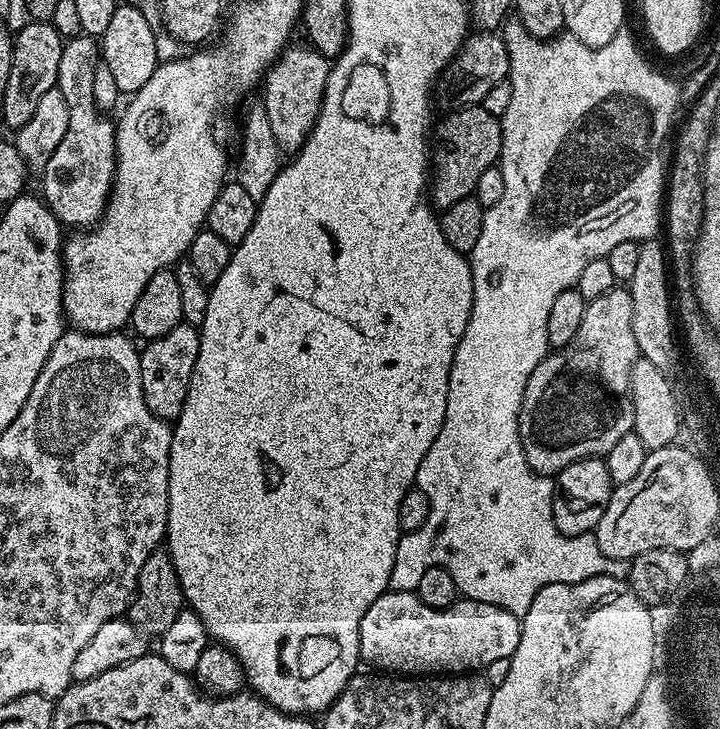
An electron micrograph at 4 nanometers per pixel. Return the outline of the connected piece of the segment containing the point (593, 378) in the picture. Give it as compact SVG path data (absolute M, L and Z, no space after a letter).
M617 286L611 288L606 294L602 294L602 298L594 298L587 301L582 314L582 326L578 326L578 334L574 334L574 338L569 342L567 348L549 351L544 360L538 362L538 366L534 366L534 374L530 374L530 382L526 382L526 390L520 407L520 441L526 454L526 462L535 472L541 472L544 476L555 477L556 473L563 470L566 466L570 466L579 460L584 460L588 456L603 457L604 453L610 450L610 446L614 446L614 442L618 442L618 438L622 438L622 434L632 431L634 406L632 405L630 385L632 383L632 367L636 364L639 356L638 342L634 342L631 291L627 287Z

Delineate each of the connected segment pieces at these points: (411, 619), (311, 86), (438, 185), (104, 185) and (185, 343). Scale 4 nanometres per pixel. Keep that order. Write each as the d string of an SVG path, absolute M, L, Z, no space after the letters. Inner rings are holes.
M389 590L383 592L377 598L374 606L370 606L370 610L366 610L366 614L362 618L362 626L360 627L360 659L365 665L369 664L372 667L369 669L375 670L377 673L395 674L401 678L435 678L445 674L476 674L481 670L488 669L490 662L498 662L498 658L511 660L514 650L518 646L520 621L521 617L510 614L510 610L502 610L498 606L490 606L490 602L478 602L477 600L460 598L448 608L431 608L426 606L426 602L418 599L415 592L394 592Z
M304 42L295 44L285 48L262 77L262 103L266 110L266 118L270 118L274 138L278 138L278 146L284 154L296 153L306 142L324 101L330 67L329 57L321 54L317 48Z
M465 106L447 115L441 124L439 121L435 125L434 143L430 148L430 200L440 210L475 193L479 176L499 161L502 146L500 121L484 107Z
M81 34L65 39L62 59L58 61L56 87L60 89L62 98L66 98L70 126L66 130L66 138L58 142L58 150L54 150L50 162L46 162L44 167L42 199L61 225L68 227L69 224L72 230L87 230L100 223L100 217L104 215L104 208L112 194L112 179L116 177L116 124L108 121L109 117L94 102L94 70L100 63L100 46L93 37Z
M182 322L174 326L170 334L149 340L145 352L140 354L142 398L146 398L146 406L150 406L158 419L175 422L182 414L182 406L186 406L186 390L190 390L190 378L194 374L194 362L198 362L199 349L199 327Z

